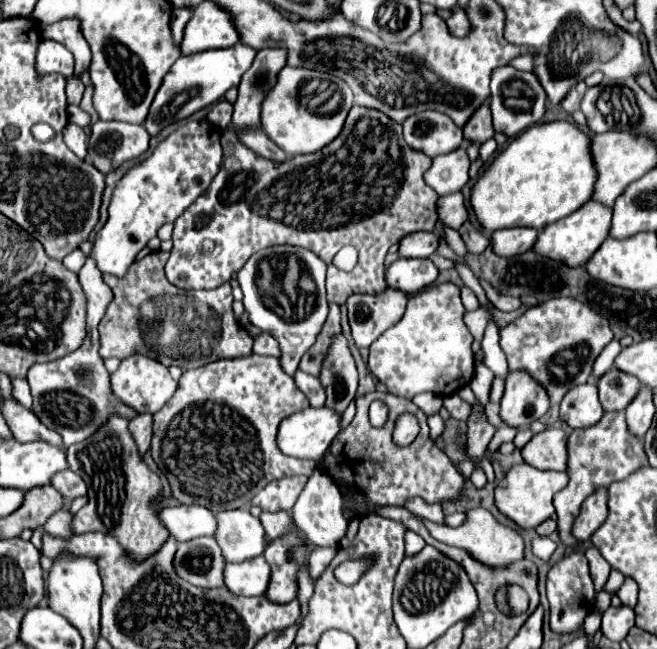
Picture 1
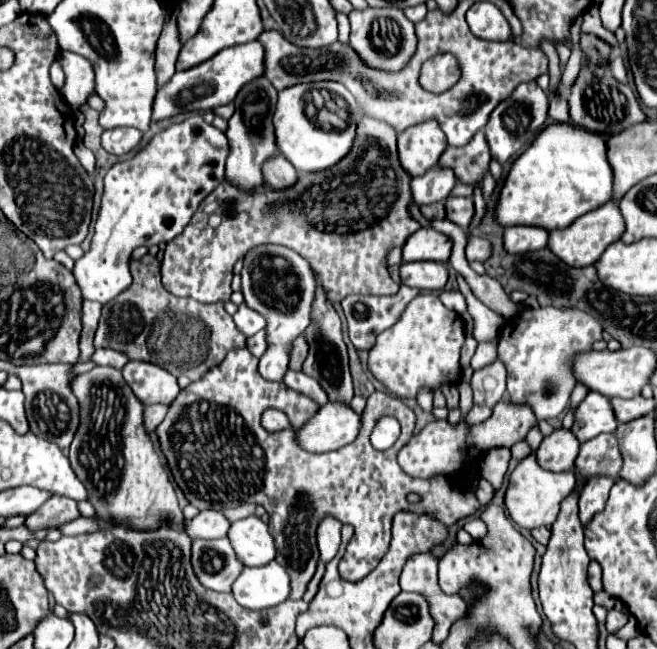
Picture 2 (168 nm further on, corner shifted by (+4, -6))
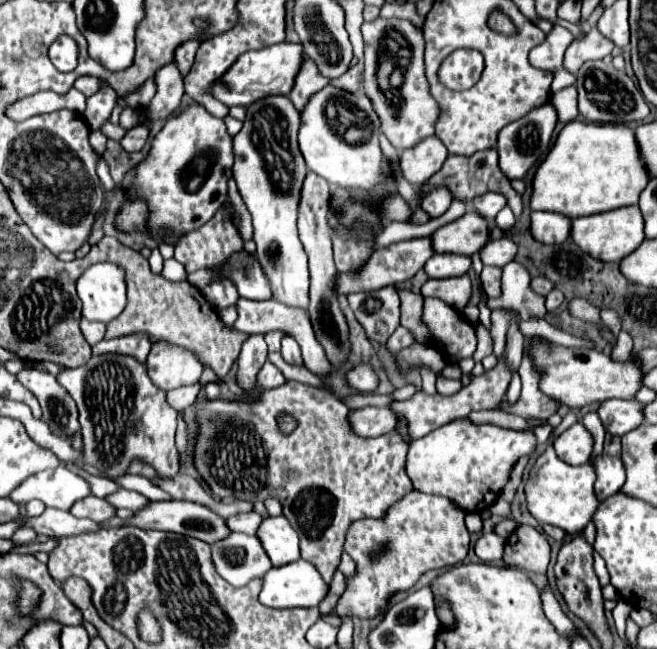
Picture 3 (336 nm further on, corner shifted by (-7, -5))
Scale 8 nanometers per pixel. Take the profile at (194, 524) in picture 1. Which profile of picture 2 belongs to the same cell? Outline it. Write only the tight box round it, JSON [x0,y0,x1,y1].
[184,511,230,539]

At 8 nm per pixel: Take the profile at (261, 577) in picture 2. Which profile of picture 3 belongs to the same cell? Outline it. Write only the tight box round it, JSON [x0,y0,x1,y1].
[259,560,329,608]

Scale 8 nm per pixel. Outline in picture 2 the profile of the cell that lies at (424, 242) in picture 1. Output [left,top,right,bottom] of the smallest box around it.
[402,229,452,261]

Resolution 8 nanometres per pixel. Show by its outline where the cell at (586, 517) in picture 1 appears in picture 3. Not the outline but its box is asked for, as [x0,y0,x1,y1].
[593,454,625,500]

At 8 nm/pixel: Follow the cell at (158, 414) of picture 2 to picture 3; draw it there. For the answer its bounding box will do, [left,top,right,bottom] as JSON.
[167,384,201,410]

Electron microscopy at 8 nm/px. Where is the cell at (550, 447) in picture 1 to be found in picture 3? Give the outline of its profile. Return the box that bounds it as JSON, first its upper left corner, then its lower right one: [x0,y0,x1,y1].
[553,424,593,466]

